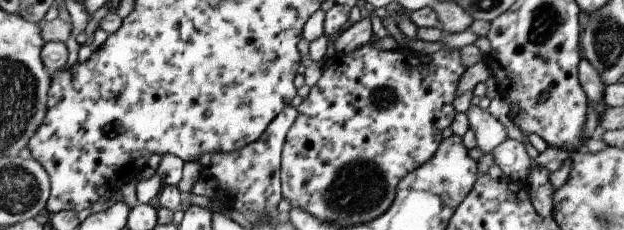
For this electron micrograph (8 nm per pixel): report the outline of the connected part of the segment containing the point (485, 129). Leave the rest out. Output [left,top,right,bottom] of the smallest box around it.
[466,105,507,154]

